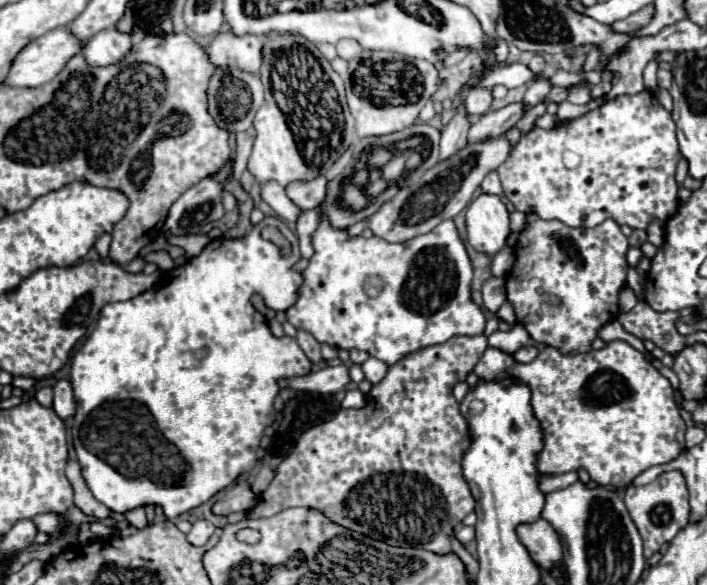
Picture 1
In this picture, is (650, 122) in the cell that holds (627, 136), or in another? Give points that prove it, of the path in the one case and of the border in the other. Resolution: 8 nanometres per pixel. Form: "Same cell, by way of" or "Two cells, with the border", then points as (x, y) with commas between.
Same cell, by way of (638, 130)

